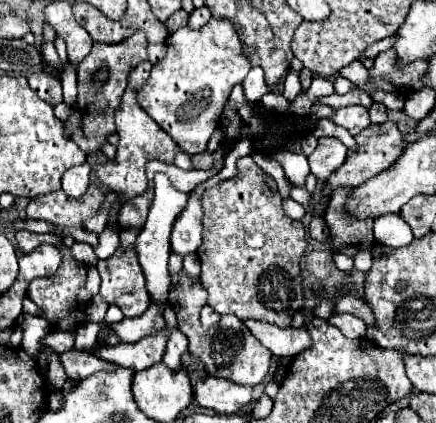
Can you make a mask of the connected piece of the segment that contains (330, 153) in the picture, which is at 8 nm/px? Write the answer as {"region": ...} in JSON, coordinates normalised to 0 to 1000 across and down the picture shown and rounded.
{"region":[[[739,324],[729,333],[729,348],[720,352],[720,362],[706,366],[711,404],[725,414],[729,428],[739,428],[739,433],[752,428],[752,418],[761,414],[761,404],[771,404],[789,385],[794,357],[798,352],[775,329]]]}

